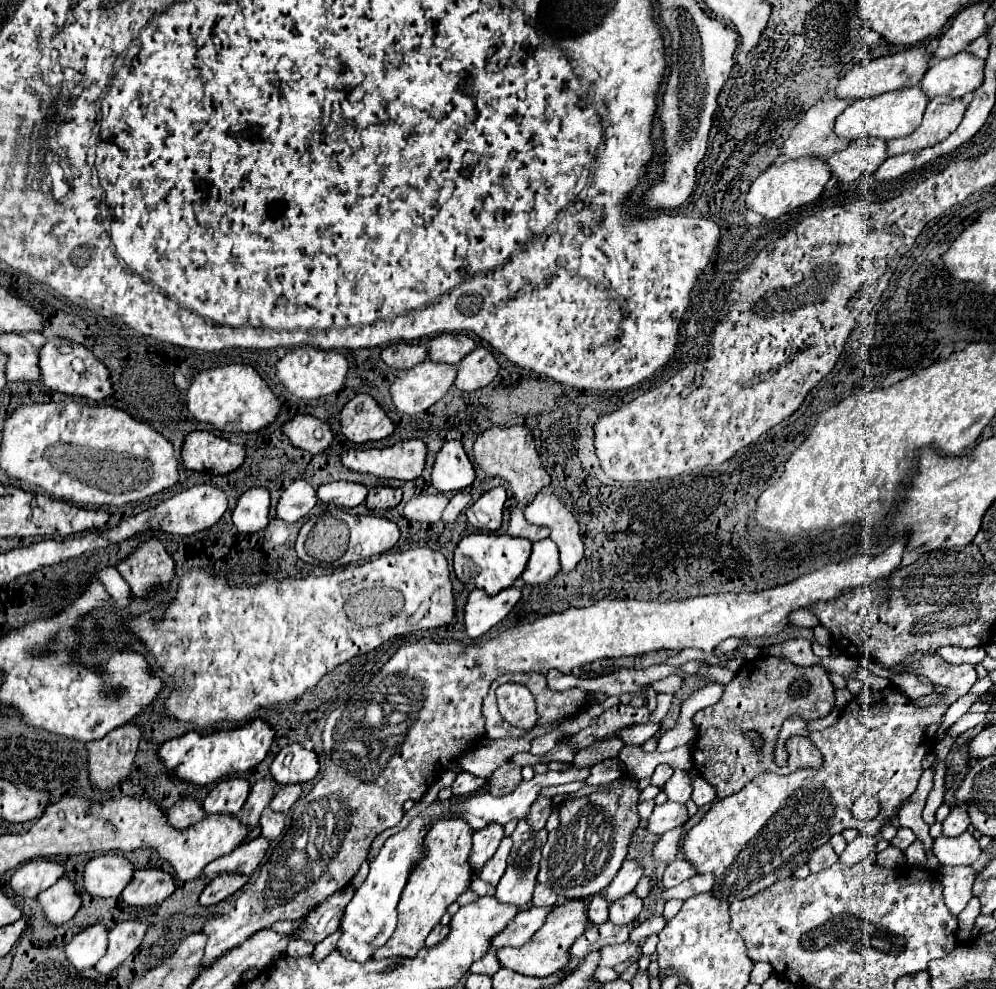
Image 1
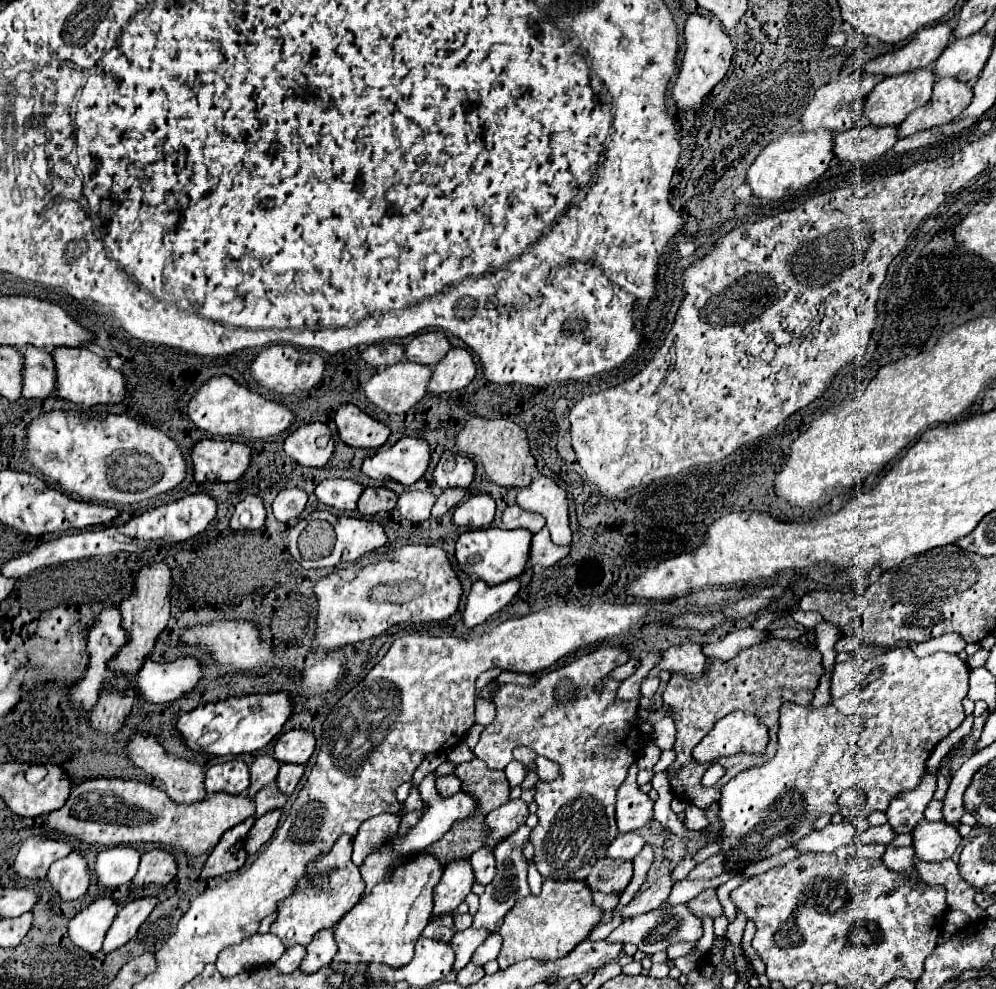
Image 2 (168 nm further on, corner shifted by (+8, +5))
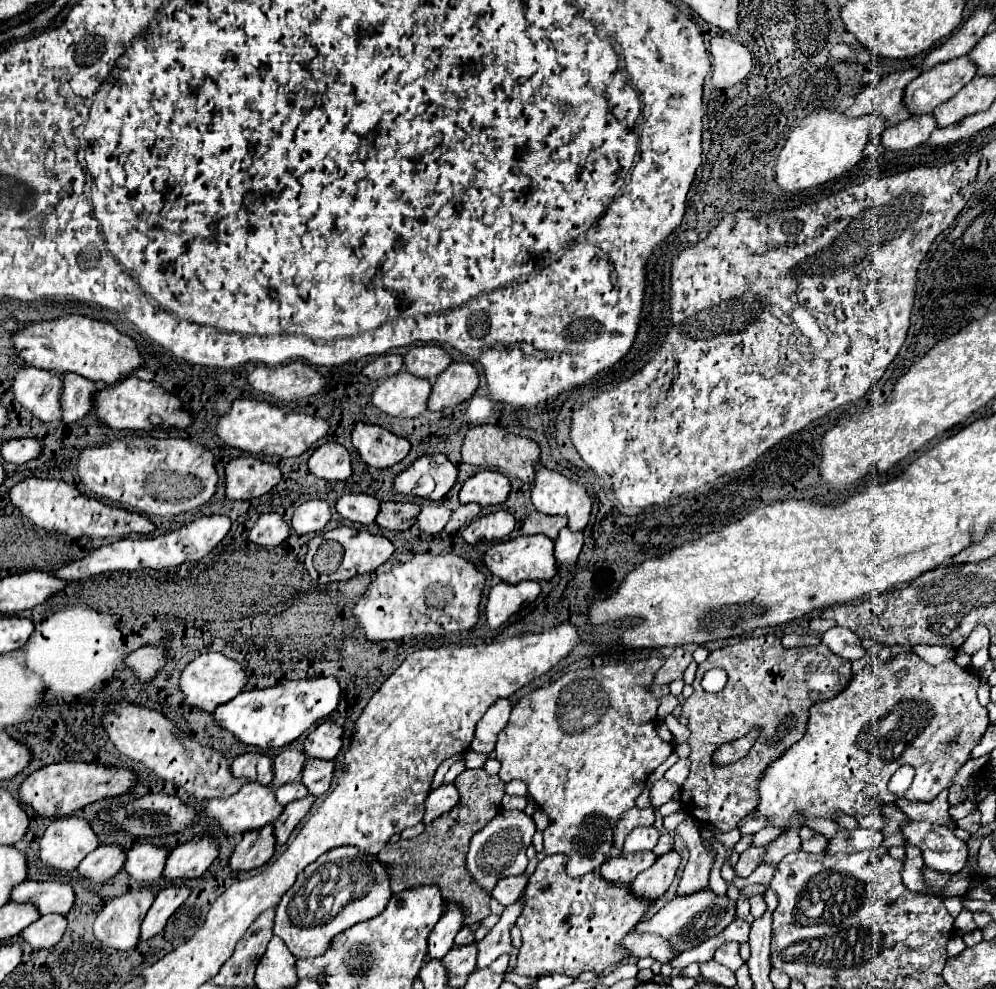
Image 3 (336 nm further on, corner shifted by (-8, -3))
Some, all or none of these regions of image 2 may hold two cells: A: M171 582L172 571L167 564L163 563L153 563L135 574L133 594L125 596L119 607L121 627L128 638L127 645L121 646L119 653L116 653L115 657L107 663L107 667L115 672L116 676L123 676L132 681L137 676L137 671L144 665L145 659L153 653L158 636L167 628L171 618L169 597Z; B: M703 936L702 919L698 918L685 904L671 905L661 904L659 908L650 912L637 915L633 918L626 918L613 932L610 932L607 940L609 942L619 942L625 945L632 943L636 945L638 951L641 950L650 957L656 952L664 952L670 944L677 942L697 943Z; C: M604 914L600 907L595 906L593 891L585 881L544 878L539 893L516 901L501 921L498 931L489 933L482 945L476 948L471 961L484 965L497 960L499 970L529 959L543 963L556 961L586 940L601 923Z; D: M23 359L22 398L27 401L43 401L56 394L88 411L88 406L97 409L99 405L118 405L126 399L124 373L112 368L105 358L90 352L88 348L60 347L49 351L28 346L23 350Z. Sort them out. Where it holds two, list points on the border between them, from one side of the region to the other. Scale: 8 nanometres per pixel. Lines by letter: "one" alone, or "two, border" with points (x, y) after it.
A: one
B: one
C: two, border (498, 931), (502, 938), (502, 943), (497, 959)
D: two, border (51, 351), (56, 376), (55, 393)

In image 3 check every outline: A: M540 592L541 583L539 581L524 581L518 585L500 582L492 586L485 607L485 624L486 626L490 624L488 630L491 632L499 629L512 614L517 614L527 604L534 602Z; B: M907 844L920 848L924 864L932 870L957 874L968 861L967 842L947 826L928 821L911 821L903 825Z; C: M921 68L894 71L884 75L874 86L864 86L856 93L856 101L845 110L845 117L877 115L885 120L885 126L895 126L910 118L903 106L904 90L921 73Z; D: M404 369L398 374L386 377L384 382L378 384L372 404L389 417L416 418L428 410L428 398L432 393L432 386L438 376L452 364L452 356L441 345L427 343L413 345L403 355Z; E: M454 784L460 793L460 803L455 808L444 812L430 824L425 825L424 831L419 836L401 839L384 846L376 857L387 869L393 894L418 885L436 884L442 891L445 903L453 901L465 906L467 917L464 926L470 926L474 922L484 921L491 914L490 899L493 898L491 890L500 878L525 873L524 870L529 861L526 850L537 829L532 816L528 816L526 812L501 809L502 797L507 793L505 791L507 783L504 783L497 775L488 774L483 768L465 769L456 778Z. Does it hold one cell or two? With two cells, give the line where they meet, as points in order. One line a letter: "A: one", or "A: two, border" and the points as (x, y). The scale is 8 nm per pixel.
A: one
B: one
C: one
D: two, border (404, 369), (413, 375), (424, 377), (432, 383)
E: two, border (500, 808), (470, 840), (465, 855), (466, 869), (490, 893)

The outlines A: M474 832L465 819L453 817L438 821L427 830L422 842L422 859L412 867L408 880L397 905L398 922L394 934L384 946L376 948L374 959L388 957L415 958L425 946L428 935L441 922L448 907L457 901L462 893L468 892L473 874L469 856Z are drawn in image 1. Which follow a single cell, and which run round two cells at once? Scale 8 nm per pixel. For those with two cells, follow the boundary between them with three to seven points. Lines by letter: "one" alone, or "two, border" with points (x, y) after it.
A: one

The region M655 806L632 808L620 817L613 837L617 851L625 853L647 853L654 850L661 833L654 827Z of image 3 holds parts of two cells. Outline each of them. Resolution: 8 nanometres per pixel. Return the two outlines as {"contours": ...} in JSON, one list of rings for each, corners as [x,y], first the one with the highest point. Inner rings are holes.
{"contours":[[[[650,804],[648,808],[632,808],[620,817],[619,825],[615,828],[613,837],[615,850],[621,851],[627,834],[631,834],[632,830],[638,827],[650,827],[654,825],[655,806]]],[[[653,825],[638,827],[627,834],[622,851],[625,853],[647,853],[654,850],[658,844],[661,833]]]]}

